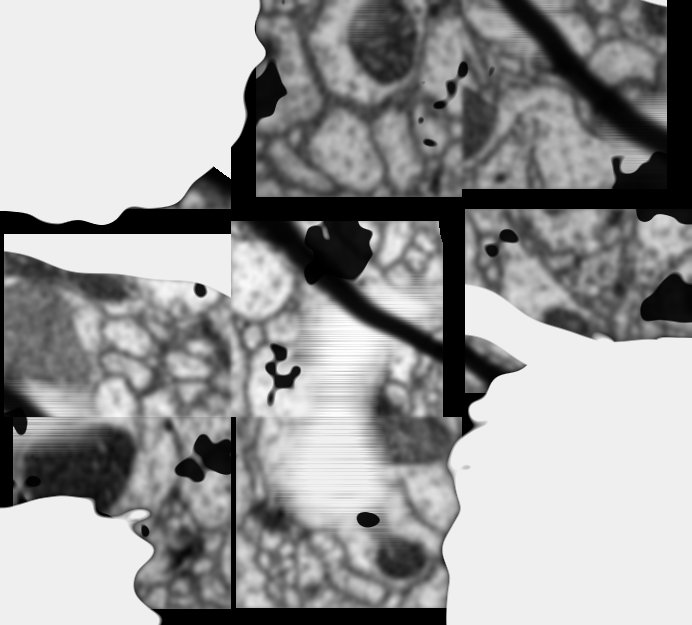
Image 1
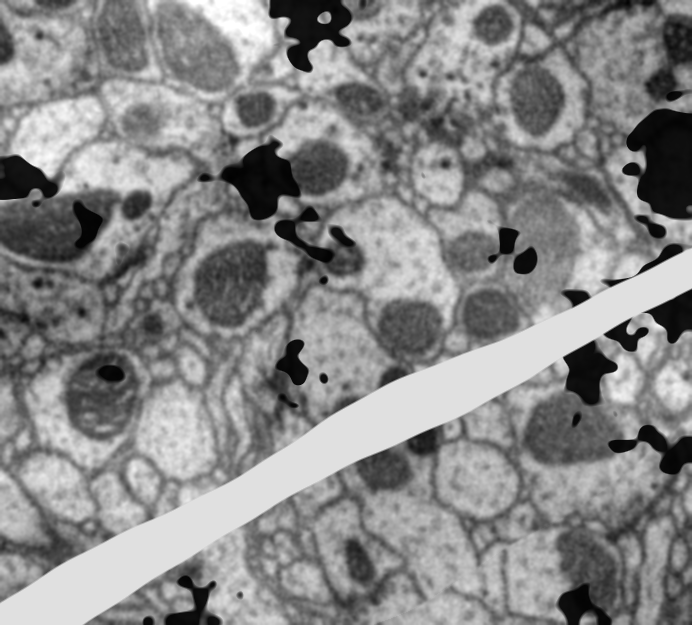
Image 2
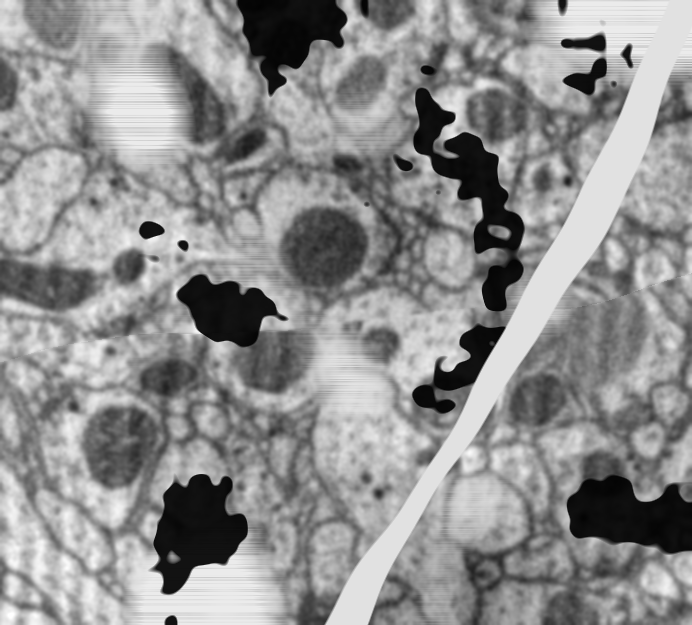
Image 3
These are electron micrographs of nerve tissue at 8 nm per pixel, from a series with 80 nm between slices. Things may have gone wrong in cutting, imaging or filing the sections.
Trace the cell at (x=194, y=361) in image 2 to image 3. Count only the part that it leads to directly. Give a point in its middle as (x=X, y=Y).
(x=210, y=420)

